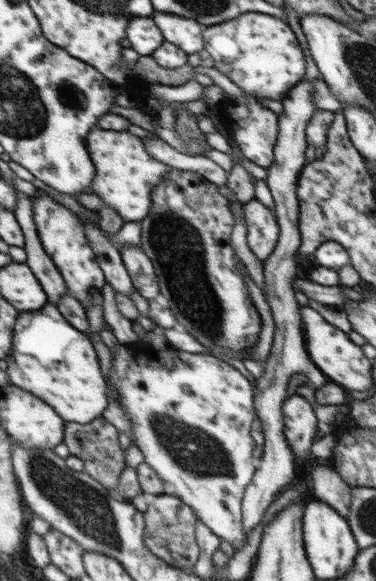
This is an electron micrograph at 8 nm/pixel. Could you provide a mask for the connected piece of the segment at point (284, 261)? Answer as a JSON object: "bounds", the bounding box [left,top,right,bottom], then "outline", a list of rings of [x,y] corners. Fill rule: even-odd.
{"bounds":[241,81,328,535],"outline":[[[315,81],[298,83],[285,96],[281,103],[283,110],[277,114],[278,141],[274,145],[273,164],[267,167],[266,183],[273,195],[276,211],[276,221],[279,225],[279,238],[277,246],[263,264],[265,299],[271,307],[275,323],[273,344],[270,357],[263,364],[264,375],[257,380],[256,393],[254,393],[254,407],[257,417],[263,427],[265,442],[263,454],[257,460],[257,468],[248,485],[241,502],[243,530],[248,535],[264,518],[264,513],[285,489],[293,485],[295,455],[288,445],[284,435],[284,416],[282,406],[286,399],[286,388],[291,376],[302,373],[311,381],[314,387],[322,387],[328,379],[317,365],[311,360],[305,345],[304,331],[302,329],[301,311],[302,298],[293,289],[292,280],[300,269],[297,251],[301,244],[300,230],[298,229],[299,203],[297,196],[298,178],[306,162],[306,127],[310,118],[317,110],[313,102]]]}

